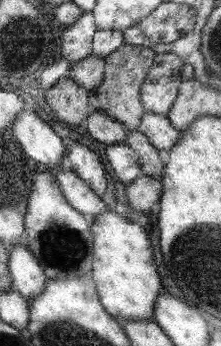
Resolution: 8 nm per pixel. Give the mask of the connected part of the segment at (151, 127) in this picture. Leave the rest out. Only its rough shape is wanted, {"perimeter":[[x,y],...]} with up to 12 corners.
{"perimeter":[[143,113],[137,130],[157,150],[180,139],[165,115]]}

